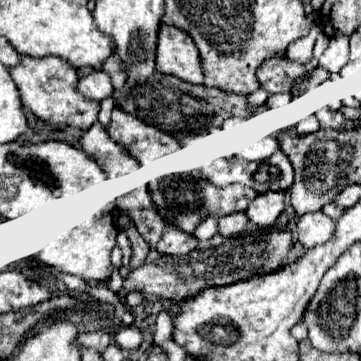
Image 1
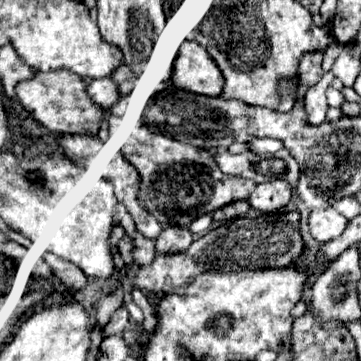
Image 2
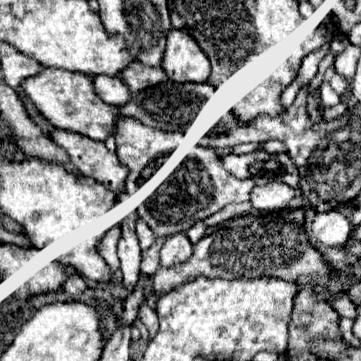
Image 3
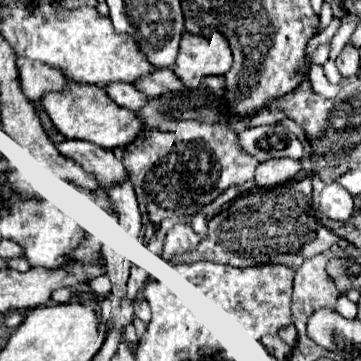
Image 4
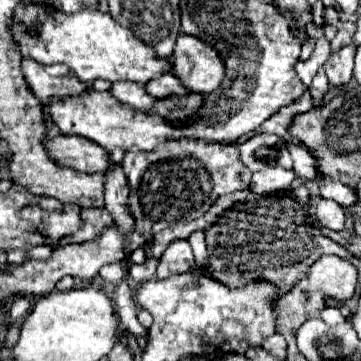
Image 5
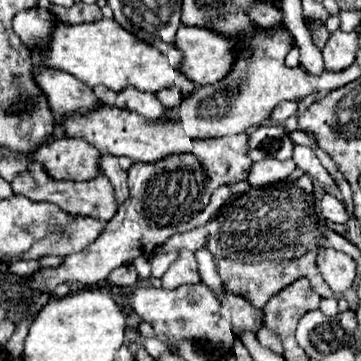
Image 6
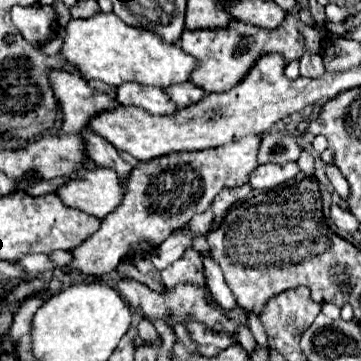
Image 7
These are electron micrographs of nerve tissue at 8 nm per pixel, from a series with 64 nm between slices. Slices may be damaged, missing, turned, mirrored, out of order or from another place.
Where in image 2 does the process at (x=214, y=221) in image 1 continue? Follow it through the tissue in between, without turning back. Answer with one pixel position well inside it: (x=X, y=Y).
(x=201, y=223)

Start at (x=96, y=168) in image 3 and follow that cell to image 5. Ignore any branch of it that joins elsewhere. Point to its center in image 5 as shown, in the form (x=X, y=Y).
(x=86, y=156)

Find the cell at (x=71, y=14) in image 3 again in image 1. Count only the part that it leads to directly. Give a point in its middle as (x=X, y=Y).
(x=41, y=16)

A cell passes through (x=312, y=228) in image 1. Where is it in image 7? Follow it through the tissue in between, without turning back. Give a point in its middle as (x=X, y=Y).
(x=341, y=218)

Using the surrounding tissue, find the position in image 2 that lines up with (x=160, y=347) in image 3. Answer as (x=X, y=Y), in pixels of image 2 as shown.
(x=160, y=341)

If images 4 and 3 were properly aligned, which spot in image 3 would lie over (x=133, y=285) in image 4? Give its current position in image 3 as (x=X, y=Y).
(x=141, y=295)

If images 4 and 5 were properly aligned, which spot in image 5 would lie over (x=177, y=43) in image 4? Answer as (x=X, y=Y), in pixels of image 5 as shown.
(x=172, y=45)

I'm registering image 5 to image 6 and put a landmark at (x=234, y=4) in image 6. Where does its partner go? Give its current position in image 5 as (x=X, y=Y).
(x=236, y=11)

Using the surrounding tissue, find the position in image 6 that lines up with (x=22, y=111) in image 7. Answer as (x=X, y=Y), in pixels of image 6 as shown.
(x=24, y=118)

